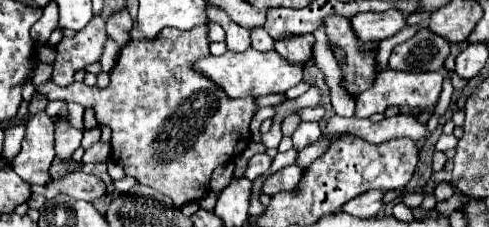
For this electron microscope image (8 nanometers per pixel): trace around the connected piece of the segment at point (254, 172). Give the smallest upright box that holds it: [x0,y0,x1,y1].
[245,154,273,180]

